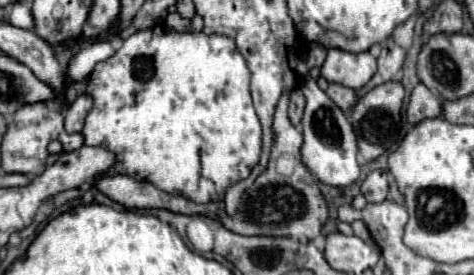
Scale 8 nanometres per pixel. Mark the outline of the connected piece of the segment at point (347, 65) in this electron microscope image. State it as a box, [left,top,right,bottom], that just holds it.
[322,49,376,89]

